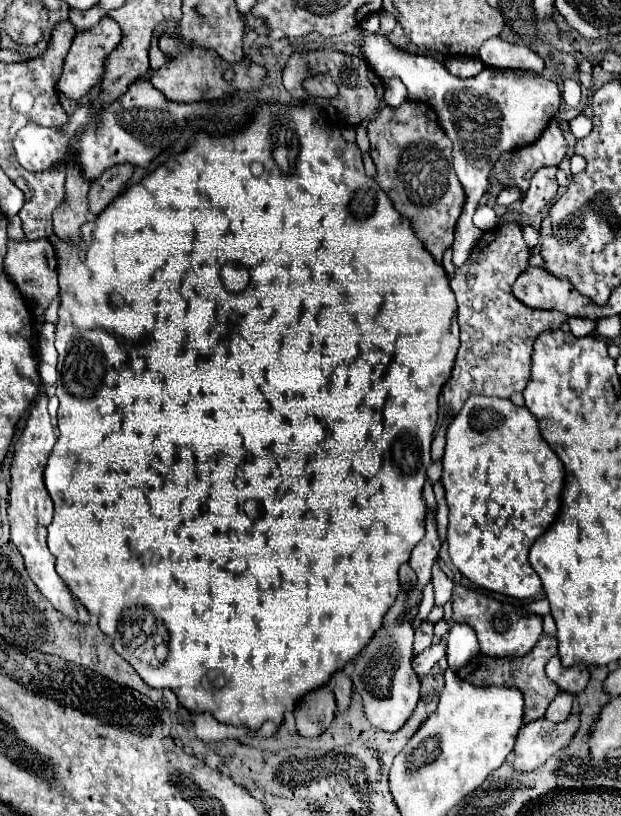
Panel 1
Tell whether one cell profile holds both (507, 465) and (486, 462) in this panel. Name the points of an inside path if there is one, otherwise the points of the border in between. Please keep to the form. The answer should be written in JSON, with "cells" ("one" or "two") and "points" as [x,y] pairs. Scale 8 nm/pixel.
{"cells":"one","points":[[489,449],[484,461]]}

